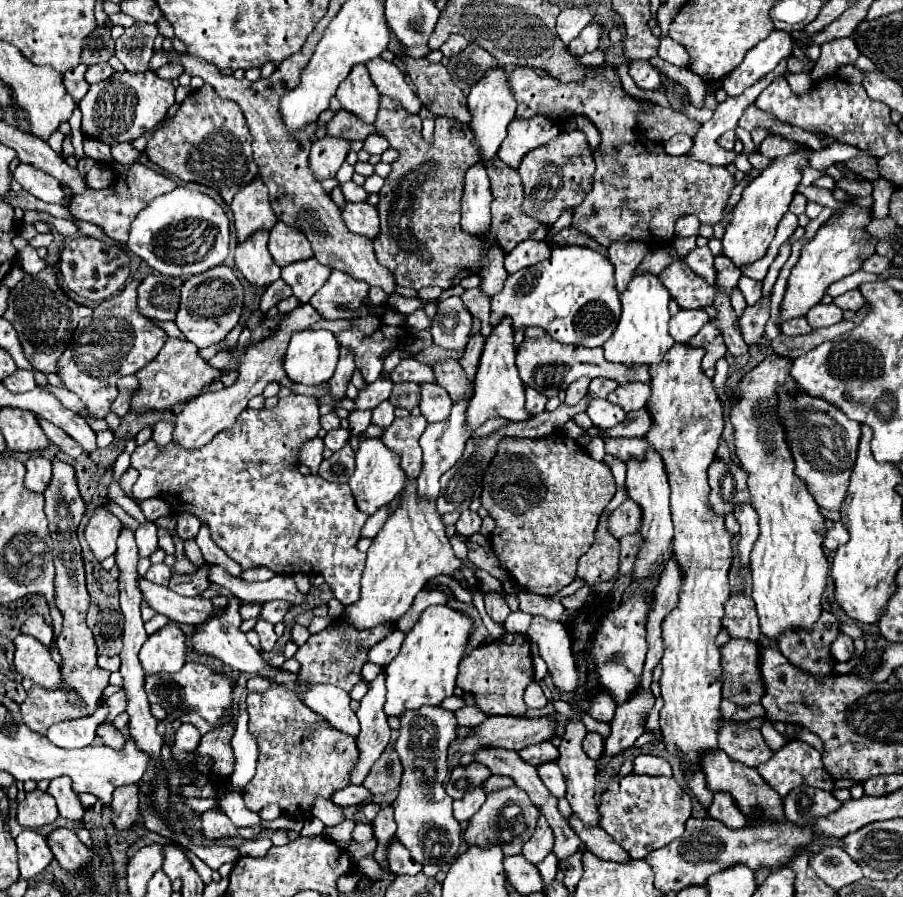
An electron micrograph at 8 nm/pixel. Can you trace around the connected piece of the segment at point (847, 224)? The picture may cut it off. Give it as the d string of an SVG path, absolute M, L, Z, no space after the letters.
M849 198L847 208L839 210L835 218L825 222L819 228L819 232L815 234L815 238L809 244L805 244L805 248L801 250L801 258L791 270L787 290L785 290L781 308L779 308L779 320L777 320L779 328L787 320L805 316L807 310L811 310L815 304L821 302L821 298L827 294L827 288L833 282L857 272L861 268L863 260L875 254L875 242L877 240L869 238L865 234L865 226L871 220L871 210L851 206L853 200L855 198Z

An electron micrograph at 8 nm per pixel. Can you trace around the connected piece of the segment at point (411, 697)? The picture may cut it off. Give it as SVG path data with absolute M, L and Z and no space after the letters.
M447 606L427 608L413 630L407 634L399 656L385 668L387 686L387 716L401 716L407 710L417 710L425 704L439 706L447 696L453 696L457 666L467 648L471 618Z

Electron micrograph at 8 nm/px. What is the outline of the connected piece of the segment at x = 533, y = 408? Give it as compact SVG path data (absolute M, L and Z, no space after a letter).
M525 388L525 394L527 394L527 410L531 412L531 414L539 414L539 412L543 412L545 410L545 404L547 404L547 398L541 394L541 392L537 392L537 390L533 390L533 388Z

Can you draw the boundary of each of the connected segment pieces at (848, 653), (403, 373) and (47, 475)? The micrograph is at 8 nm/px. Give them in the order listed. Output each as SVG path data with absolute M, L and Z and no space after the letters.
M839 634L839 638L833 642L833 656L837 658L837 662L849 662L853 654L855 654L853 638Z
M413 358L401 360L399 366L391 372L391 380L393 380L393 384L399 384L399 382L415 382L415 384L435 382L433 368L427 364L421 364Z
M31 456L25 466L25 488L29 488L31 492L43 492L51 480L51 462L41 456Z

